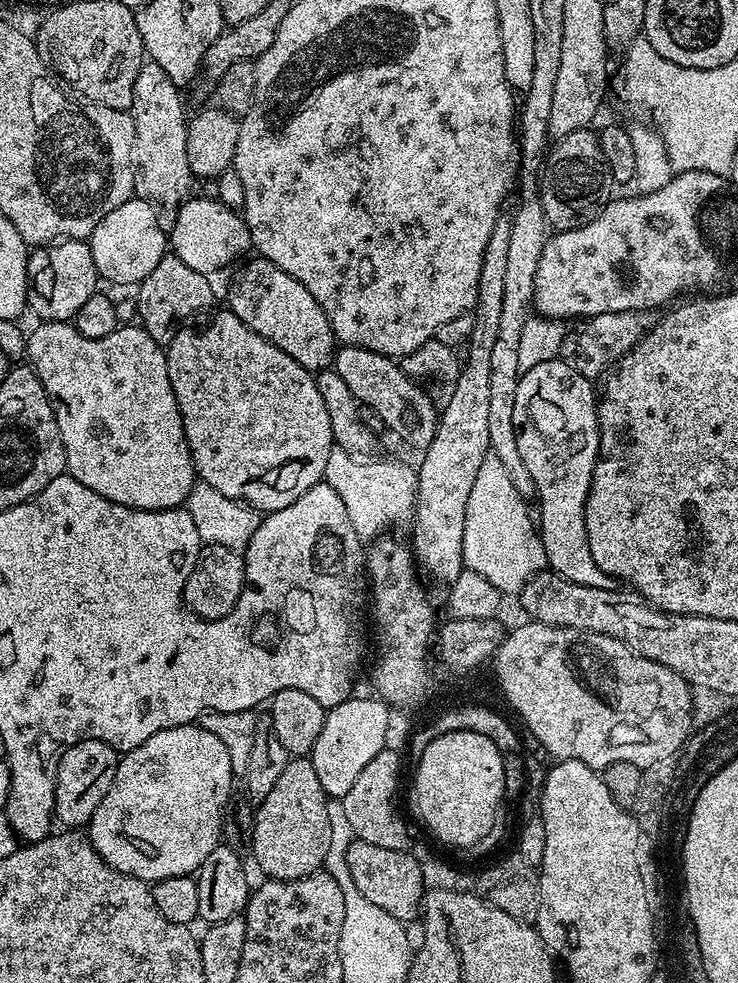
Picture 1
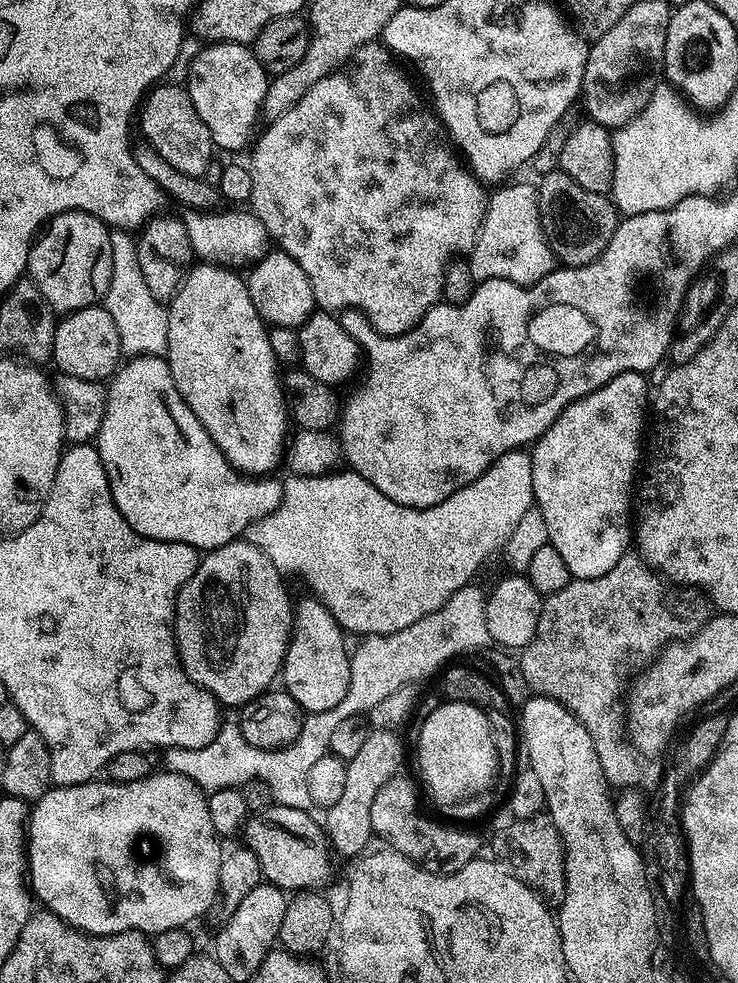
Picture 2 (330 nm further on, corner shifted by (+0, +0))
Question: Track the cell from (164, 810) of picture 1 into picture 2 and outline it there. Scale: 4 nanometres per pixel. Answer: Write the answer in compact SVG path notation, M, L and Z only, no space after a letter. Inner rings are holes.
M167 770L153 771L146 778L142 778L138 782L126 782L125 784L113 784L111 782L89 782L87 784L69 784L67 786L53 786L48 789L48 793L40 800L35 801L34 807L31 809L28 817L28 823L26 825L26 851L28 853L28 876L30 877L30 888L34 893L35 899L40 900L47 911L55 913L56 916L67 921L73 927L76 927L84 932L91 933L92 936L113 936L119 932L142 932L145 934L155 934L162 930L172 930L174 928L183 928L191 925L191 920L196 920L199 916L204 915L206 912L213 911L216 895L218 894L218 870L222 866L222 858L224 852L220 844L222 844L221 837L217 836L214 830L214 822L210 822L210 806L208 805L208 798L206 792L199 785L195 784L188 777L184 777L180 773L174 773Z

